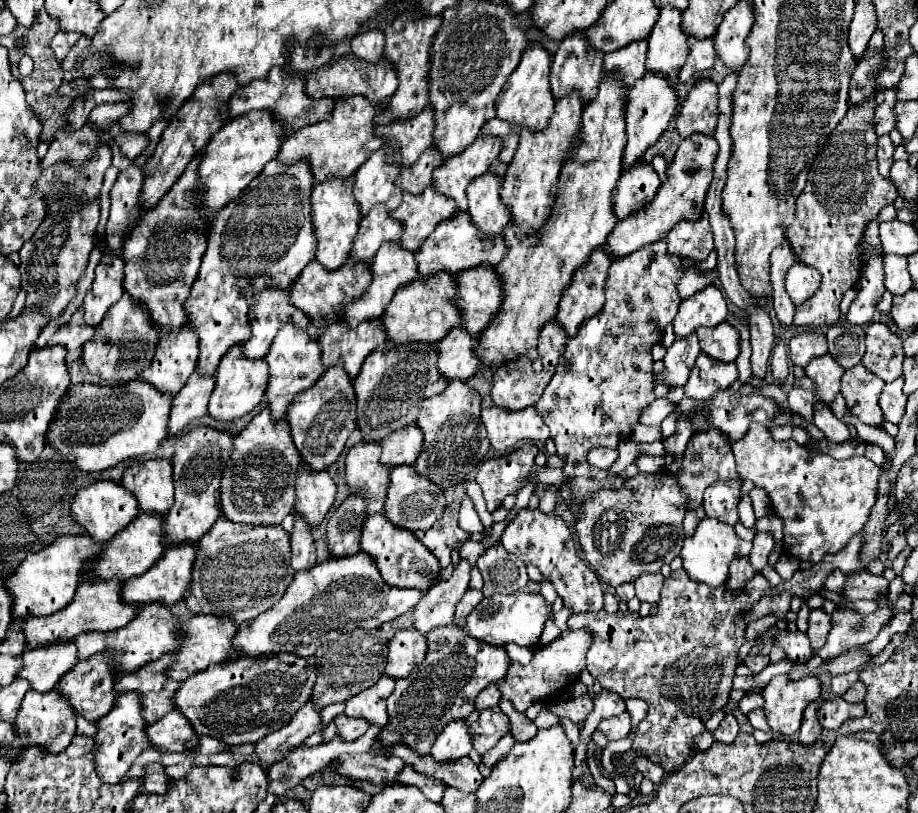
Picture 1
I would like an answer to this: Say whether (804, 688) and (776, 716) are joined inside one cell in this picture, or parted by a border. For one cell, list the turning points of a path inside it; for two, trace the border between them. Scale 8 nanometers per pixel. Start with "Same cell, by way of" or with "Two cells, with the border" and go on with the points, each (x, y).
Same cell, by way of (780, 708)

